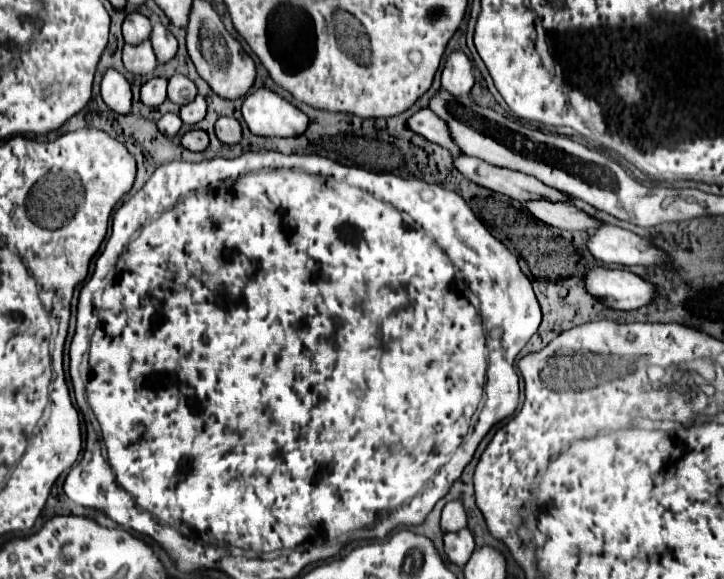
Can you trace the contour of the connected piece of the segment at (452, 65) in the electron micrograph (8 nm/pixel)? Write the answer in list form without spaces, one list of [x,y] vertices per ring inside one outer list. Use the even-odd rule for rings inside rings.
[[[453,52],[443,68],[443,76],[441,76],[441,84],[449,94],[455,96],[469,96],[473,84],[475,84],[475,76],[473,76],[473,68],[469,58],[463,52]]]

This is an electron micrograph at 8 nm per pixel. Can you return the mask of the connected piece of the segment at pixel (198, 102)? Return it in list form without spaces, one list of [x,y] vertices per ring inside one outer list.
[[[197,96],[195,102],[189,102],[185,106],[181,106],[181,120],[183,124],[197,124],[205,118],[205,110],[207,110],[207,104],[205,104],[205,98],[203,96]]]

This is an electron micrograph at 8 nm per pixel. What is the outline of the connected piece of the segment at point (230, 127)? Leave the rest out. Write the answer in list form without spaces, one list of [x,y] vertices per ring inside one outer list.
[[[219,118],[215,124],[215,132],[223,144],[237,144],[243,136],[241,124],[235,118]]]

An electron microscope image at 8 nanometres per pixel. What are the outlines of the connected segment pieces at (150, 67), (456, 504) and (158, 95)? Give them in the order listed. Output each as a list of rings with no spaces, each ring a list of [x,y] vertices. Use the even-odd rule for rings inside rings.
[[[143,42],[139,46],[125,44],[123,48],[123,66],[131,74],[151,74],[157,66],[151,42]]]
[[[459,500],[447,502],[443,512],[441,512],[441,530],[443,530],[443,534],[459,532],[465,526],[467,526],[467,516],[465,516],[463,504]]]
[[[151,78],[141,86],[141,102],[145,106],[161,106],[167,98],[167,80],[165,78]]]

